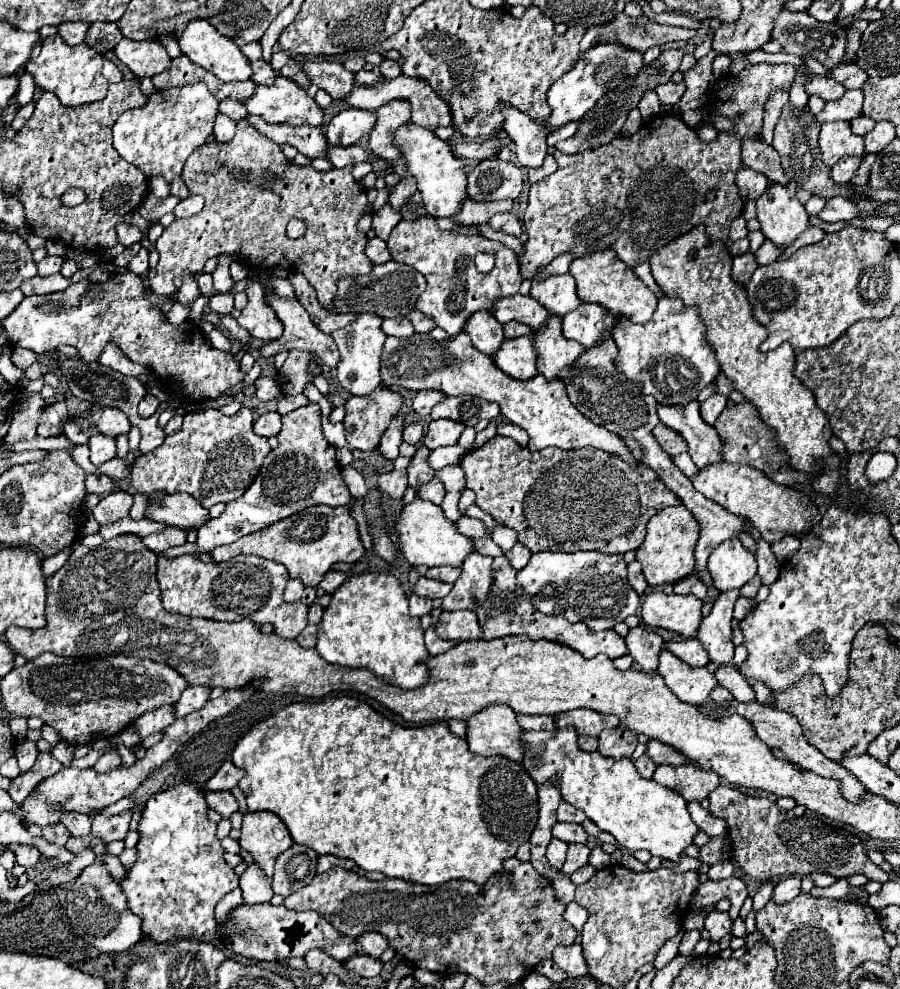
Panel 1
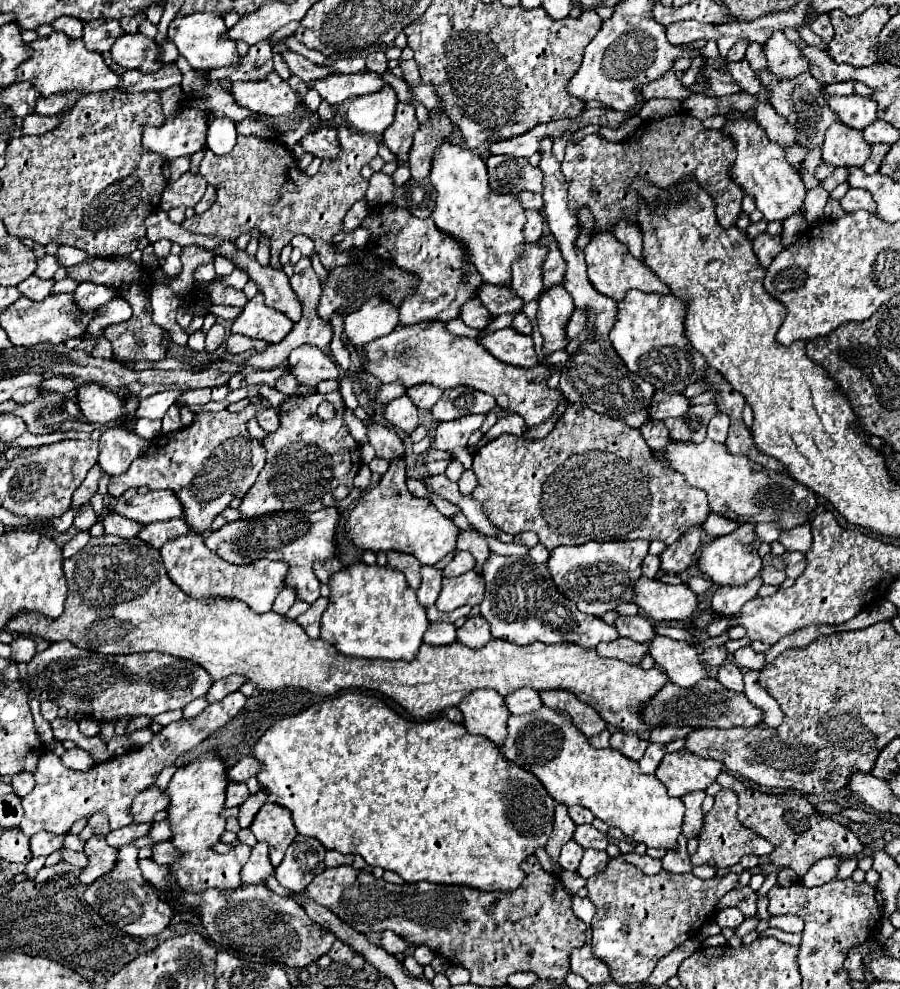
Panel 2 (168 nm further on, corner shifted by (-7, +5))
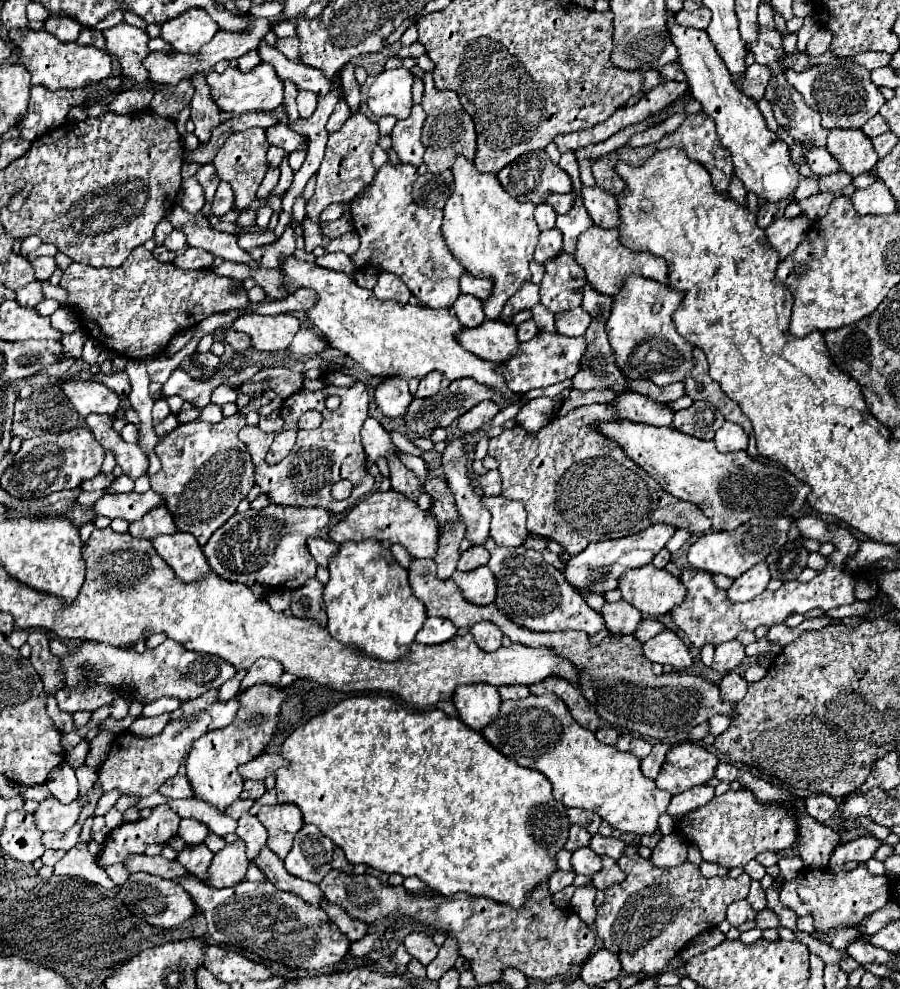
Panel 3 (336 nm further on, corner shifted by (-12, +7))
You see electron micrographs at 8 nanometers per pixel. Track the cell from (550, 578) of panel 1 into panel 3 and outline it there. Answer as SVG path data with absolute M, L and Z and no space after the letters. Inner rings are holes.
M654 524L638 534L626 536L622 540L602 540L592 542L588 548L576 556L572 556L566 562L566 580L576 590L592 590L598 594L604 594L606 590L618 588L618 578L632 568L640 568L644 564L650 564L652 558L666 546L666 542L674 536L676 528L670 524Z

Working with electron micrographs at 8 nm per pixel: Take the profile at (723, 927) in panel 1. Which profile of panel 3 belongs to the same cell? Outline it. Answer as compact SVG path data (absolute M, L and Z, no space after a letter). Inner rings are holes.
M746 900L734 902L734 904L728 908L728 916L726 916L726 920L728 920L734 928L738 928L740 924L744 924L744 922L748 922L748 920L754 920L754 918L756 918L756 910L752 910L752 906L750 906Z

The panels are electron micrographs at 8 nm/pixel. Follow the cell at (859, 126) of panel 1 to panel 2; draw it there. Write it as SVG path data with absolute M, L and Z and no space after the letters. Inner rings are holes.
M857 94L851 96L825 96L833 112L837 112L839 122L863 130L873 120L877 120L877 104L873 104L871 98L863 98Z

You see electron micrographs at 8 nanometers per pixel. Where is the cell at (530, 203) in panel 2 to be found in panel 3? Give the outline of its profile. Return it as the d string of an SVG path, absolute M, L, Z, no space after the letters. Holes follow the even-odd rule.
M552 194L546 200L558 214L568 214L568 210L574 206L574 194Z

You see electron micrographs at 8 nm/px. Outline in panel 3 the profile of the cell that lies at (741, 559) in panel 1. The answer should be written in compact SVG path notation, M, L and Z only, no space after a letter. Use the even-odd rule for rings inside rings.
M750 518L748 524L738 526L732 532L710 532L702 534L688 550L688 562L696 570L706 570L712 574L722 574L728 578L740 578L756 562L764 560L774 550L780 550L788 542L792 518Z

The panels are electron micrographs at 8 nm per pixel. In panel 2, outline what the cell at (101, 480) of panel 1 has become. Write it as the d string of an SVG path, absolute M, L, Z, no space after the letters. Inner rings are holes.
M95 464L95 466L89 470L87 478L83 480L83 484L81 484L81 486L77 488L77 492L73 494L71 508L73 508L73 506L79 506L79 504L85 504L85 502L91 500L91 496L97 492L97 486L99 486L99 480L101 480L101 474L103 474L101 466Z

